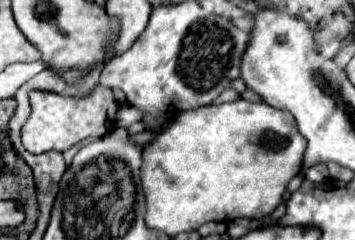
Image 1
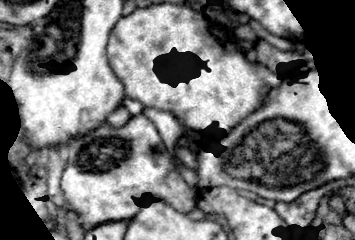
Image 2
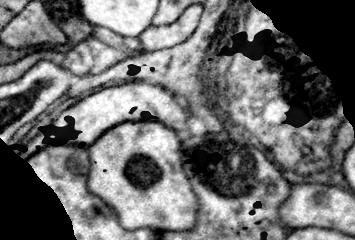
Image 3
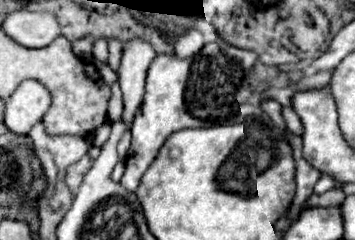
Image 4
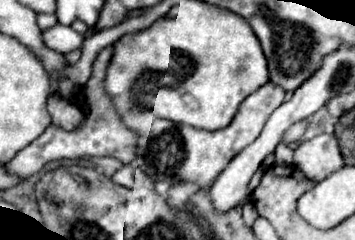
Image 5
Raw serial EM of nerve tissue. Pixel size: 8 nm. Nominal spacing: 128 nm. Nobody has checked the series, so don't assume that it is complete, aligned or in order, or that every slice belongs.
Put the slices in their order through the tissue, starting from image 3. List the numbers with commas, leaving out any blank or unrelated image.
3, 5, 4, 1, 2

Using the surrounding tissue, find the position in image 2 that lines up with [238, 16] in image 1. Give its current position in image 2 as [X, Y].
[59, 142]

